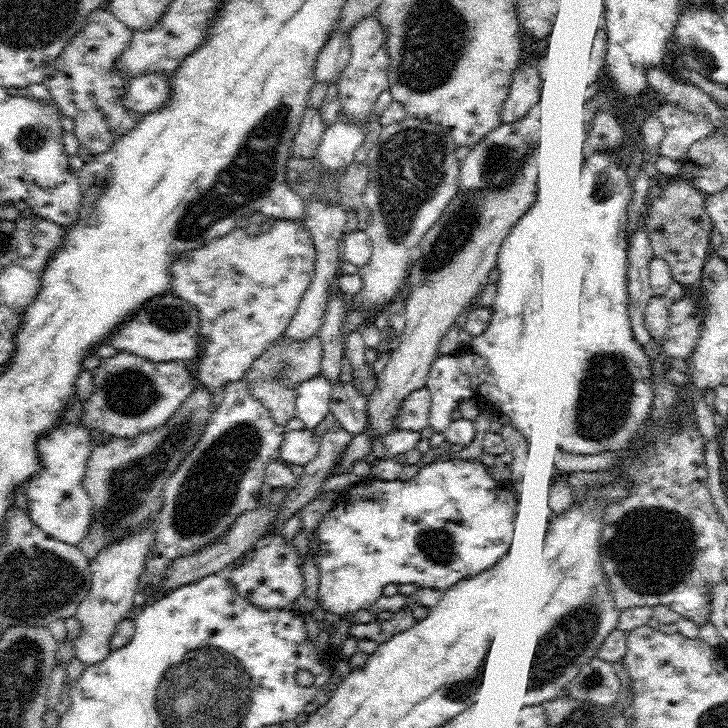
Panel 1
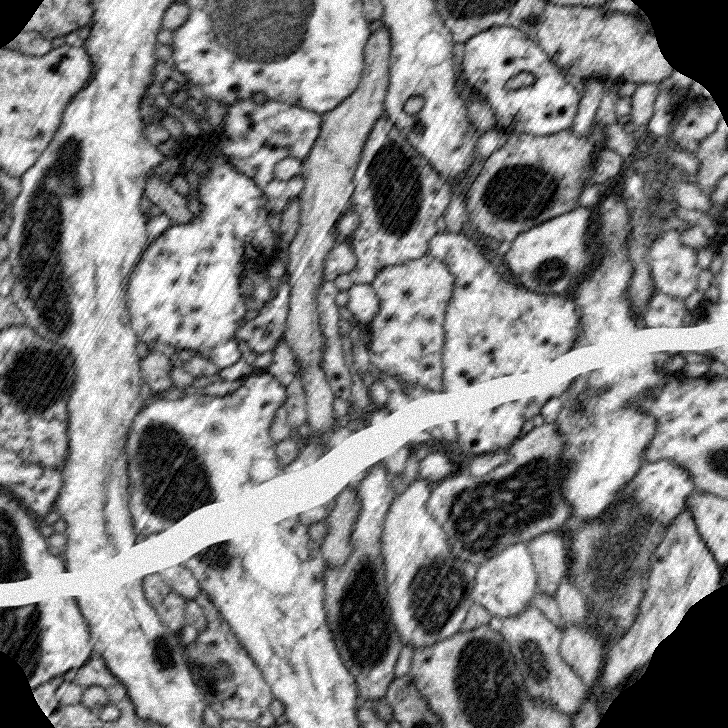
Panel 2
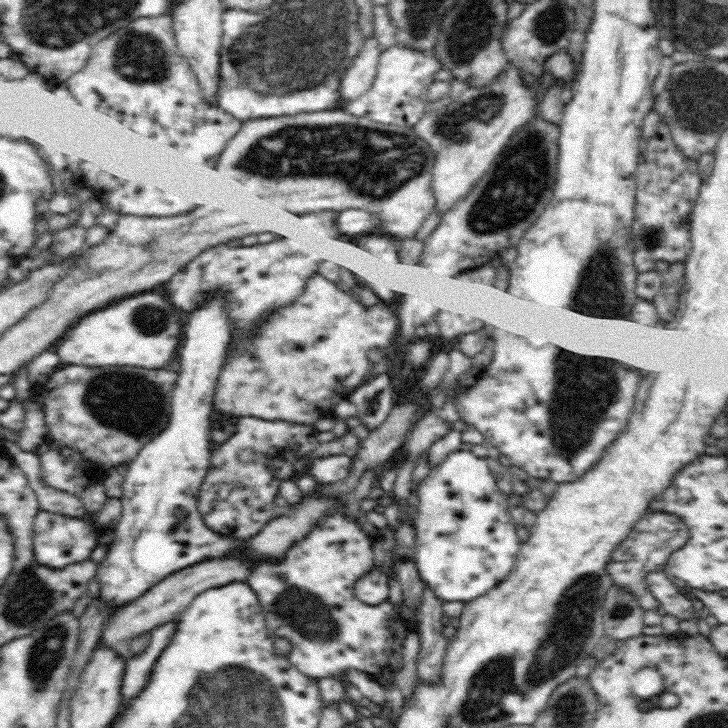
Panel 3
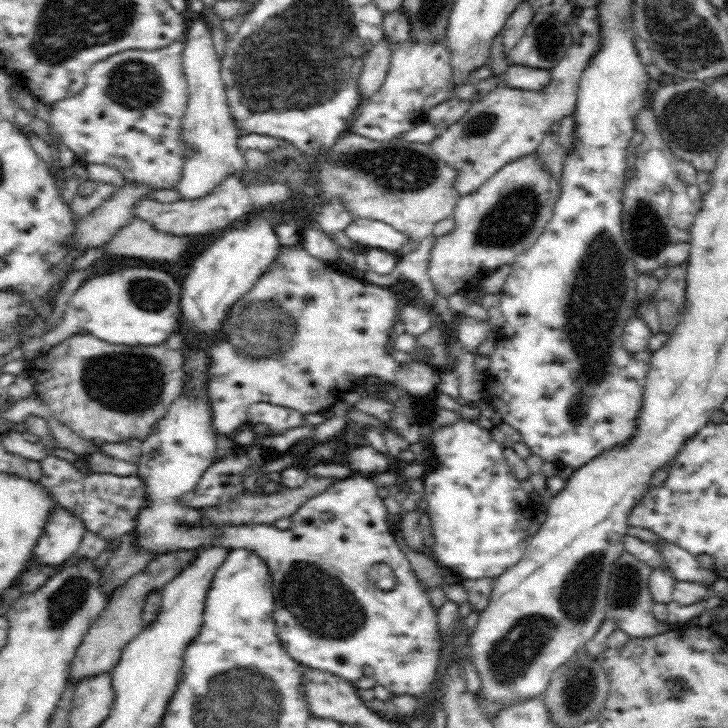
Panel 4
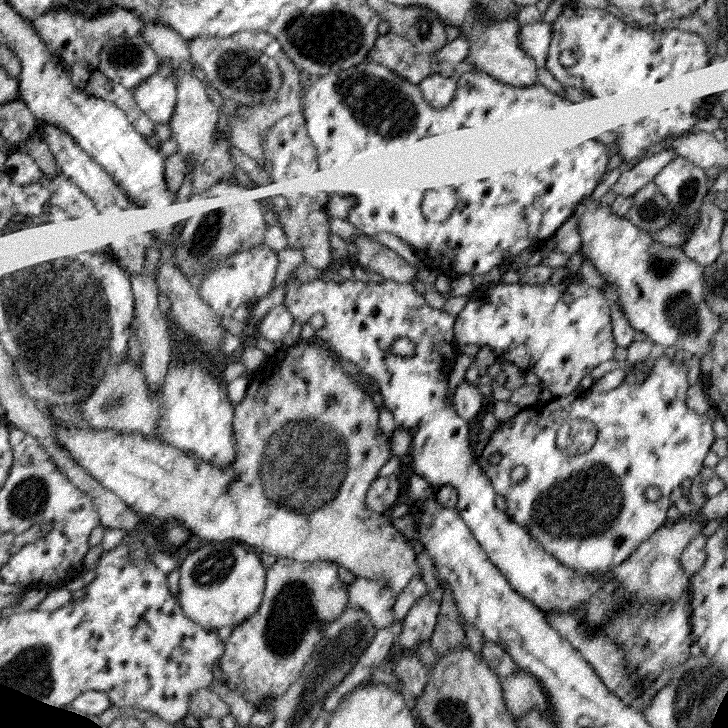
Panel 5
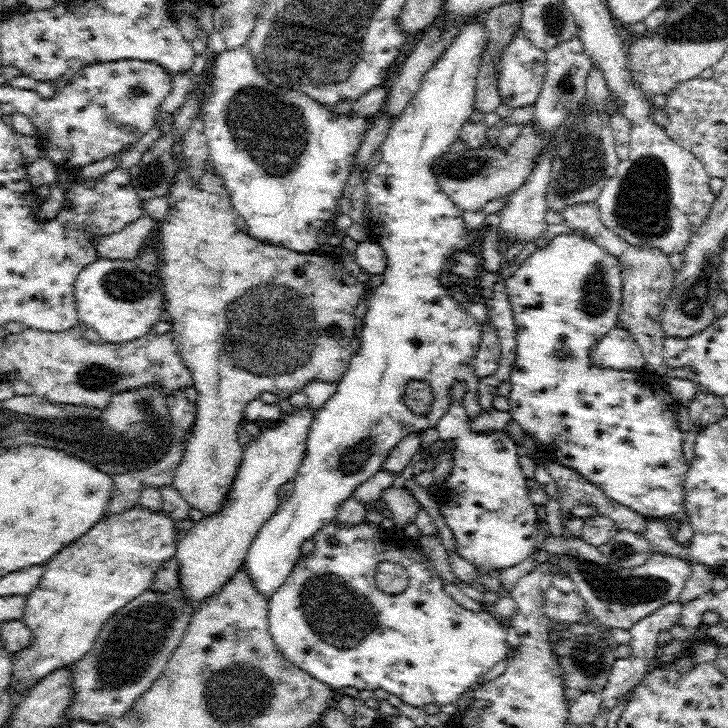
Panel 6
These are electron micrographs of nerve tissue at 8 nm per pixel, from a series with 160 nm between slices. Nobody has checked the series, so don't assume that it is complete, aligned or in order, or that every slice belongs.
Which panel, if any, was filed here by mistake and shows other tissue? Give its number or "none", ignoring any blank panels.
none

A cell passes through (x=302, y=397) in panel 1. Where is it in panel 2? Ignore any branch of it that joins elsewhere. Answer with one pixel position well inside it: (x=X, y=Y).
(x=362, y=301)

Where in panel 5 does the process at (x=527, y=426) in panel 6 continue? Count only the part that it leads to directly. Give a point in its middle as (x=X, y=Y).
(x=516, y=187)

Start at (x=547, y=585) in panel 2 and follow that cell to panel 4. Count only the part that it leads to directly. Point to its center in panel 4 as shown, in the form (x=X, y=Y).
(x=378, y=62)

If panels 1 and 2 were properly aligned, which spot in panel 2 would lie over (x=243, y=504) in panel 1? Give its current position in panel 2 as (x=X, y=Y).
(x=353, y=179)

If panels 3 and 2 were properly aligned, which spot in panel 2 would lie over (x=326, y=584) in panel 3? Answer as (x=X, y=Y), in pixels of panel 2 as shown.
(x=262, y=173)

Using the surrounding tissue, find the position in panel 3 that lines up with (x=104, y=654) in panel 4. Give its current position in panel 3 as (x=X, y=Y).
(x=97, y=674)

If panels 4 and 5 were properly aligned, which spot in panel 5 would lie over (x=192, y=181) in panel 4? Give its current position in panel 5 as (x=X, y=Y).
(x=138, y=482)

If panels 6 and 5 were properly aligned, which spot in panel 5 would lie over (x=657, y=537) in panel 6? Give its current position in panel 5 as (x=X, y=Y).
(x=639, y=170)

